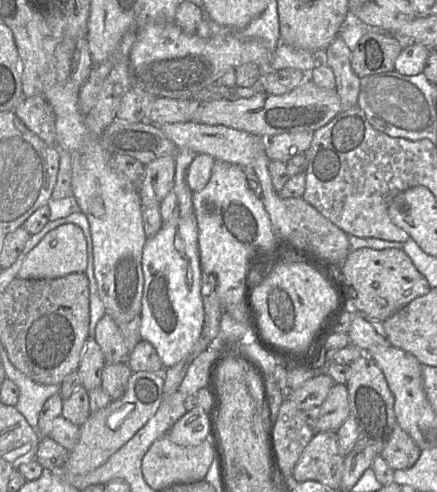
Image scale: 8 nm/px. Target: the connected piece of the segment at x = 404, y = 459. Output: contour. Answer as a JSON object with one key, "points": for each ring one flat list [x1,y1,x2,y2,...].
{"points":[[396,427,387,445,379,454,393,470,413,467,421,455,421,449,413,439]]}

